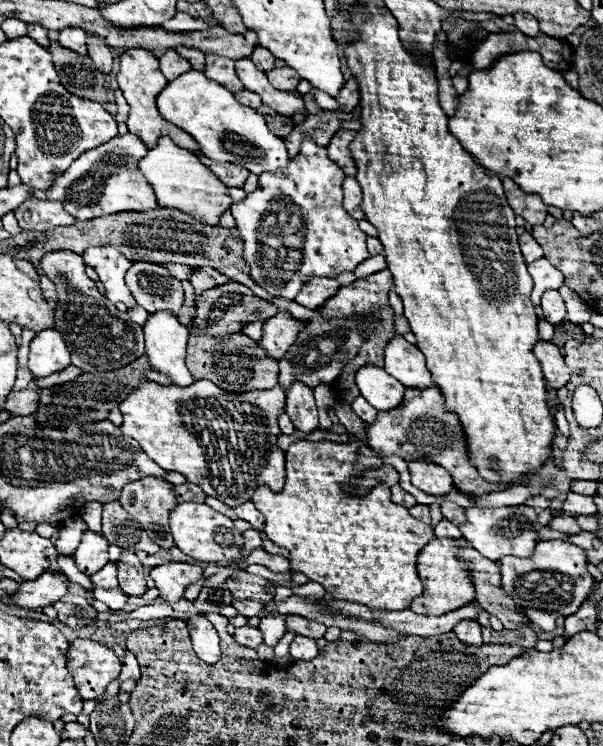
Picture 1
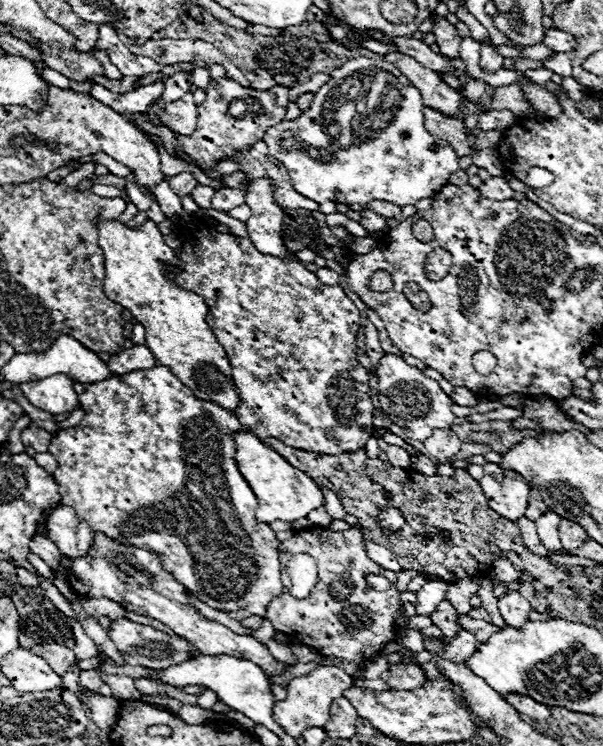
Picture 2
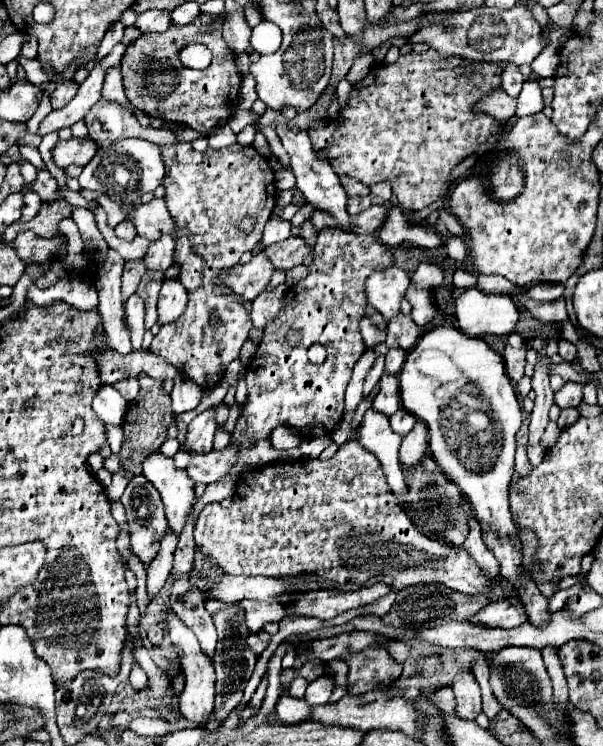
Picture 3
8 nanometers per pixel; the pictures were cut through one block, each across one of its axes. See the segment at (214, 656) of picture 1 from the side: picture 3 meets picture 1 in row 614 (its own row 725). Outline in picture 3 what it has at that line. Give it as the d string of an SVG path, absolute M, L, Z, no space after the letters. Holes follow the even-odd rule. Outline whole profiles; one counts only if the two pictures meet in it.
M174 612L168 614L166 624L168 624L168 630L170 630L170 640L178 648L178 654L180 654L180 664L182 664L180 668L186 676L186 688L180 696L180 716L184 716L194 726L200 728L200 726L206 724L206 720L208 720L208 716L212 714L212 708L214 708L214 684L216 684L214 666L210 664L208 656L204 656L204 652L200 650L200 644L196 640L194 632L190 628L186 628Z

